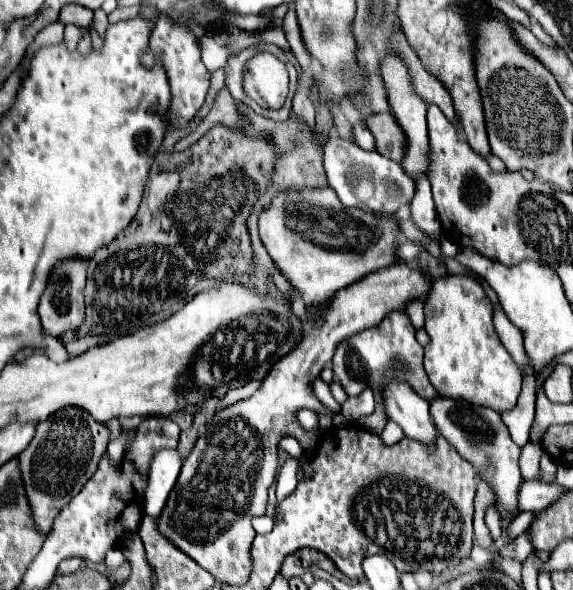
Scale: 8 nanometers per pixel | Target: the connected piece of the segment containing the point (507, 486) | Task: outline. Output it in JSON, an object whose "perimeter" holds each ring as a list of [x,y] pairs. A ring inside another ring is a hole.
{"perimeter":[[[434,398],[430,402],[430,414],[434,418],[434,424],[438,432],[448,440],[454,450],[462,458],[466,458],[480,478],[486,478],[490,482],[490,488],[496,494],[496,508],[502,516],[502,540],[504,544],[512,544],[514,540],[508,534],[508,526],[518,516],[518,486],[522,486],[524,478],[522,472],[518,472],[518,458],[520,458],[520,446],[512,442],[506,426],[502,426],[502,416],[496,410],[474,406],[466,400],[454,400],[454,398]]]}

